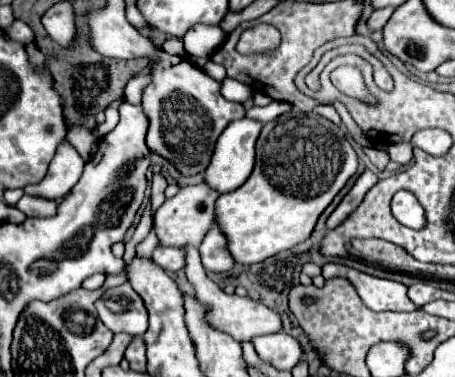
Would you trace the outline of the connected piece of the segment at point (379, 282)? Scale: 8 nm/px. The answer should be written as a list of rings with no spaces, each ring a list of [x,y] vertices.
[[[326,264],[322,270],[324,270],[322,276],[326,280],[346,278],[356,288],[358,296],[370,310],[408,310],[412,312],[414,308],[418,308],[406,296],[406,286],[400,282],[374,278],[354,268],[340,266],[340,264]]]

